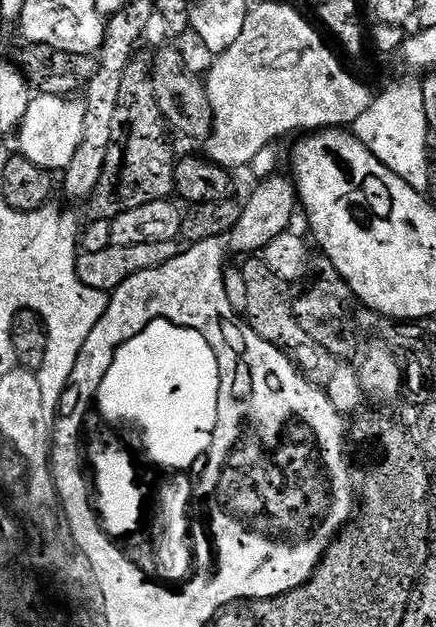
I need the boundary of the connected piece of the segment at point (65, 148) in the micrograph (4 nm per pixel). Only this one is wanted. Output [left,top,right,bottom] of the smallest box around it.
[19,94,86,173]

